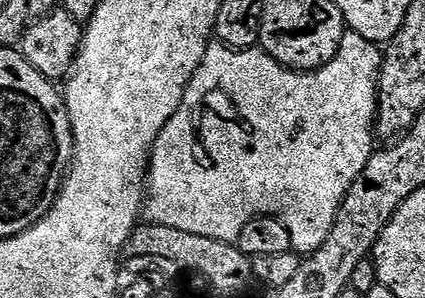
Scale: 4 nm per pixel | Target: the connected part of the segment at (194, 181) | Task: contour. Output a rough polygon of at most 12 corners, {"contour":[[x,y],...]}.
{"contour":[[211,43],[144,216],[331,235],[374,155],[382,50],[312,73]]}

